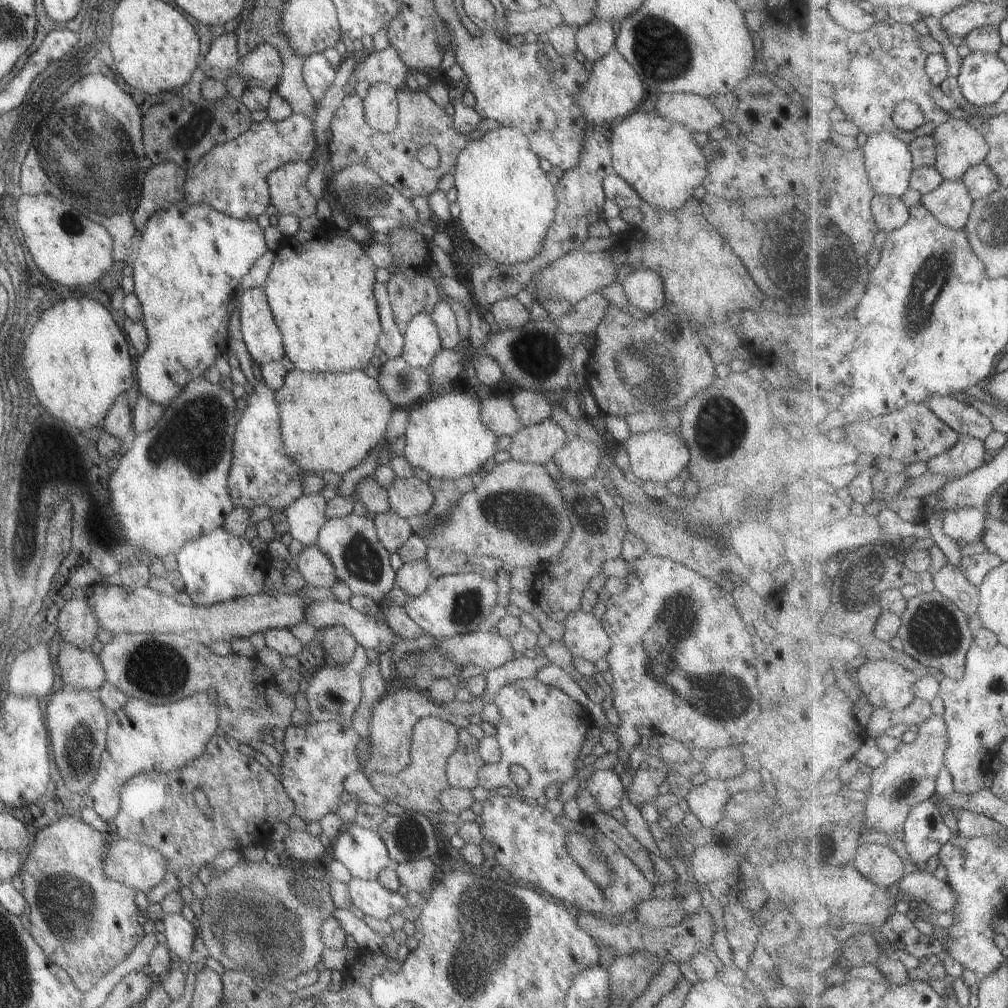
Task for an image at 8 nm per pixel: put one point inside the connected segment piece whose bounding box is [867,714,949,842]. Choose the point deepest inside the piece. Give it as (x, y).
(910, 775)

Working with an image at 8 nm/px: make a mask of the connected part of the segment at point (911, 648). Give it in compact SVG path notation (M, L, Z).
M935 590L919 592L915 597L908 599L907 610L901 617L902 625L897 643L902 653L910 655L941 677L947 676L955 680L964 677L967 655L975 642L974 631L967 622L967 613Z

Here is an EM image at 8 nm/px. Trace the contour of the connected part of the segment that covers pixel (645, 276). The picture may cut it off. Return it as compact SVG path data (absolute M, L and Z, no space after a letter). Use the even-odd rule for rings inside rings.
M639 269L629 273L620 285L625 293L626 302L638 311L652 313L664 306L661 279L649 269Z

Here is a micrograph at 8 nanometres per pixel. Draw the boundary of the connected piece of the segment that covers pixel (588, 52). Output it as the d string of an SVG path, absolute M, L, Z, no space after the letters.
M595 19L578 27L574 34L574 43L576 50L594 63L614 46L614 38L611 22Z

